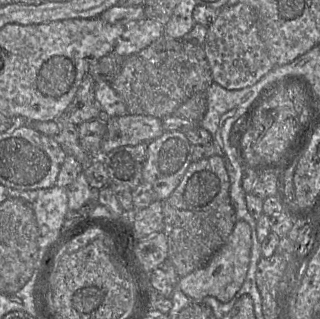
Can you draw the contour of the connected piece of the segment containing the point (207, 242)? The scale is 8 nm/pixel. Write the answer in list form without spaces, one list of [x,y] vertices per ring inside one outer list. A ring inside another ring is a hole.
[[[215,154],[192,161],[177,187],[163,201],[167,259],[180,278],[203,267],[232,232],[237,220],[229,190],[230,181],[225,162],[221,156]]]

